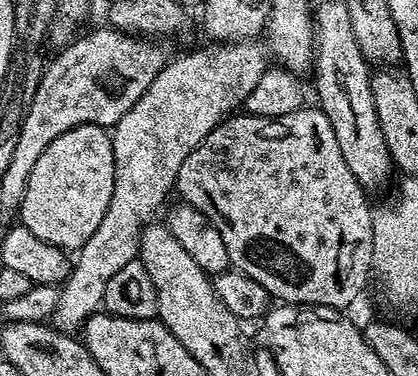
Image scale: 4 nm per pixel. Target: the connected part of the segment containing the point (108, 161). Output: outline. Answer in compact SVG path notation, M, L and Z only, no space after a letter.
M78 125L65 135L57 135L29 171L29 179L25 183L25 195L21 199L21 207L17 214L18 220L37 239L45 243L53 243L59 249L78 251L86 243L89 235L97 231L101 218L109 207L109 199L113 199L113 143L111 133L101 125Z

